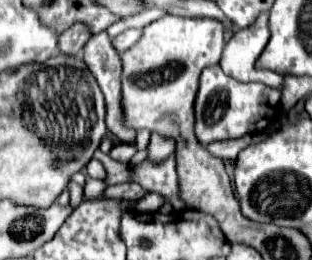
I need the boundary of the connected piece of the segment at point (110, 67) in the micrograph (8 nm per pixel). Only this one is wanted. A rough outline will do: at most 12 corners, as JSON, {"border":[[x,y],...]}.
{"border":[[107,33],[93,35],[83,61],[107,103],[107,127],[135,143],[121,115],[121,57]]}

